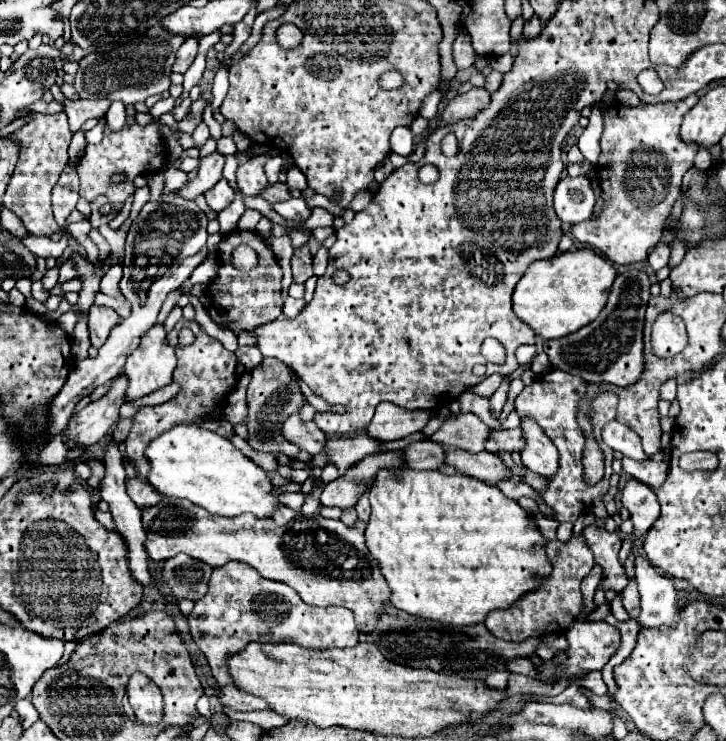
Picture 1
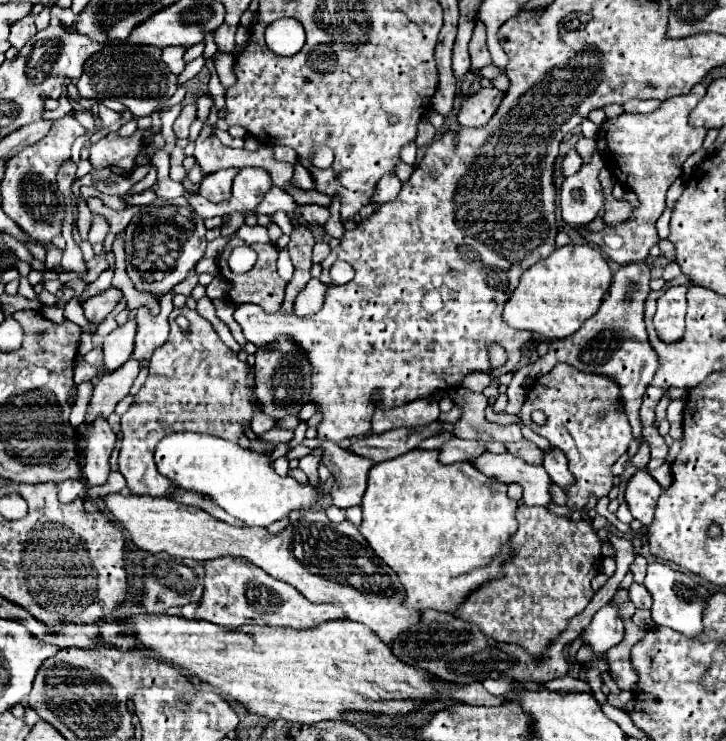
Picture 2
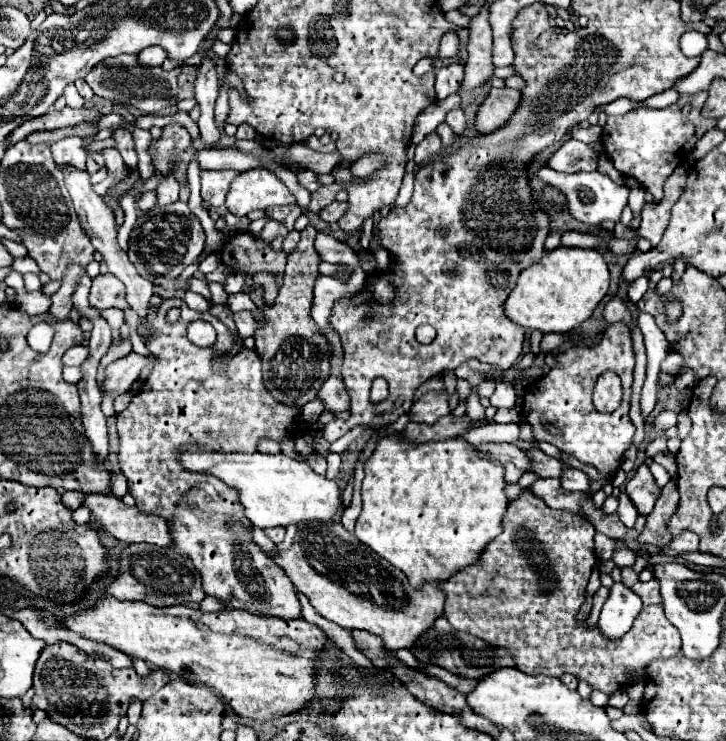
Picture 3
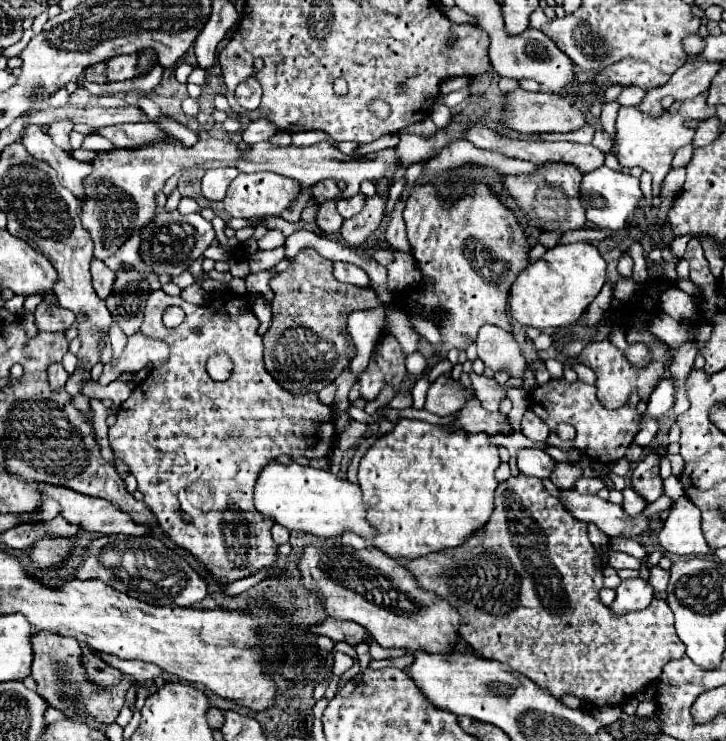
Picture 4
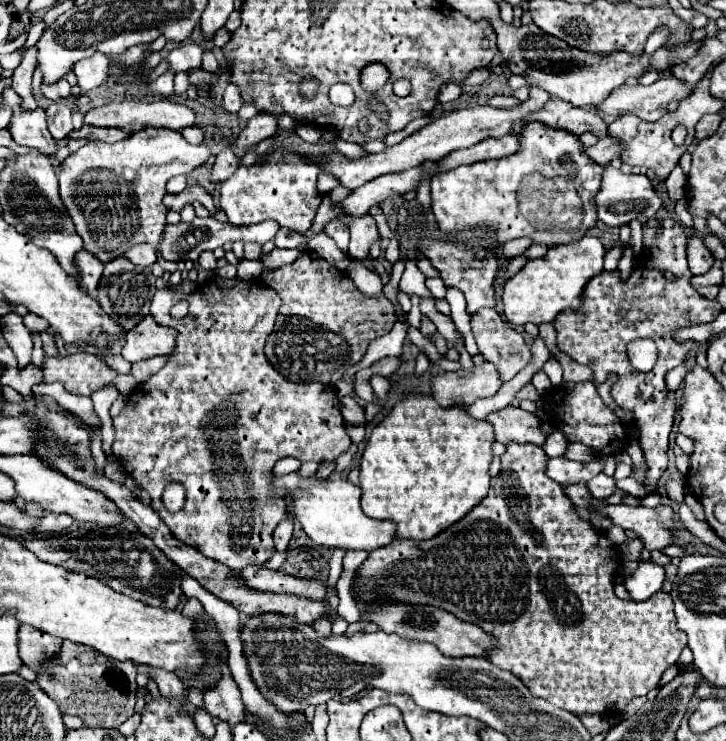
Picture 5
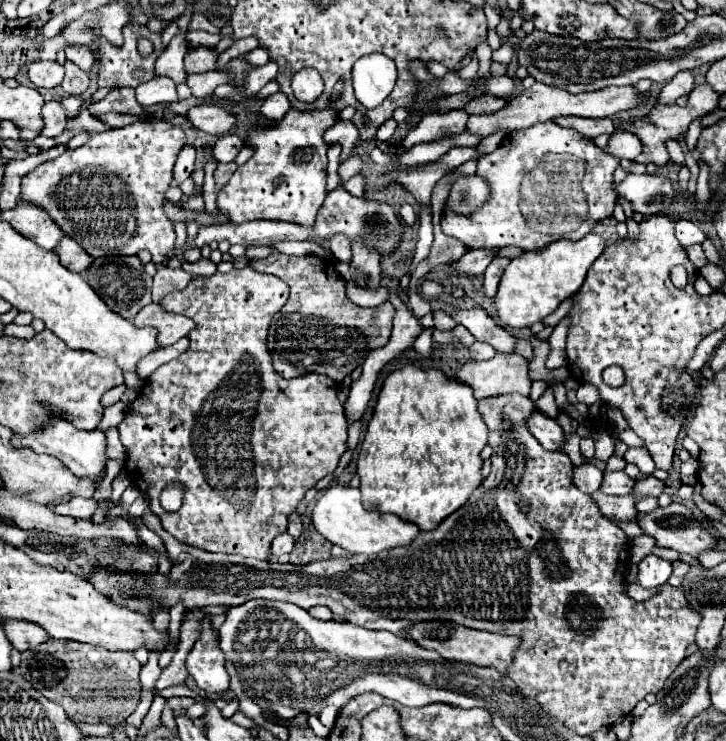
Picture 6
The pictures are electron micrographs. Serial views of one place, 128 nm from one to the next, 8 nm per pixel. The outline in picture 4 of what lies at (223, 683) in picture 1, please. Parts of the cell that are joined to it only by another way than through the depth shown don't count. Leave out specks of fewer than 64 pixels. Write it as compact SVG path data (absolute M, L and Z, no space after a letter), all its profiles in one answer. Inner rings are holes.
M154 290L146 302L146 310L144 310L144 324L140 326L140 330L148 336L148 338L156 338L156 340L166 340L170 344L170 360L160 366L160 368L154 368L150 372L150 376L138 384L138 390L140 390L140 396L136 396L136 390L132 392L132 396L118 408L118 420L114 426L110 426L110 446L114 450L114 454L130 468L130 474L136 478L138 482L138 490L144 494L144 502L146 506L156 514L162 530L178 544L182 546L184 550L188 550L192 556L196 556L200 562L206 564L206 568L212 572L212 576L220 582L220 584L228 584L228 582L234 582L238 578L244 578L244 576L250 576L254 574L256 570L260 568L266 568L266 566L272 566L274 562L274 556L276 556L276 550L278 546L274 544L272 540L272 520L264 520L264 516L260 516L260 512L254 510L254 504L252 504L252 492L254 492L254 486L256 486L256 476L260 476L260 468L264 468L264 464L276 460L278 456L282 454L290 454L290 456L306 456L306 458L328 458L334 450L334 444L336 444L336 426L334 426L334 410L332 406L328 404L322 404L318 400L318 394L314 392L308 392L308 394L292 394L284 388L280 388L280 384L276 384L276 380L270 376L270 372L264 368L264 360L262 360L262 336L258 334L258 328L260 328L260 320L256 318L256 314L252 312L252 306L250 306L250 300L248 300L248 294L234 294L234 292L228 292L228 296L224 298L218 298L214 302L210 302L208 306L198 306L198 304L190 304L186 300L182 300L180 296L168 296L164 294L162 290ZM170 306L180 306L184 308L186 312L186 320L176 326L176 328L166 328L162 324L162 314L166 308ZM218 352L226 352L234 364L232 372L230 372L230 378L228 380L212 380L208 370L206 370L206 362L212 354L218 354Z

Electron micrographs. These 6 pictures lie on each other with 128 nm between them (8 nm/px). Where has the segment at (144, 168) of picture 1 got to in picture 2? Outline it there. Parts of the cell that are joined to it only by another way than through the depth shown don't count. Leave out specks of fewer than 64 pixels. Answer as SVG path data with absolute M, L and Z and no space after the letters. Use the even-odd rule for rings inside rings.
M136 130L128 138L120 138L116 132L102 136L90 146L90 162L94 168L120 166L130 170L136 156L142 152L142 130Z

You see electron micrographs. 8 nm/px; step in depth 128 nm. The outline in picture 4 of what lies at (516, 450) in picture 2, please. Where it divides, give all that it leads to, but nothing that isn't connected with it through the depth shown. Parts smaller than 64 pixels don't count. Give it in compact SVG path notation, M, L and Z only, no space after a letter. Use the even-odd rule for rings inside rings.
M584 456L580 462L574 462L574 464L564 464L560 462L556 466L556 470L552 472L550 480L560 488L560 490L574 490L574 484L576 480L582 476L584 468L588 468L592 462Z

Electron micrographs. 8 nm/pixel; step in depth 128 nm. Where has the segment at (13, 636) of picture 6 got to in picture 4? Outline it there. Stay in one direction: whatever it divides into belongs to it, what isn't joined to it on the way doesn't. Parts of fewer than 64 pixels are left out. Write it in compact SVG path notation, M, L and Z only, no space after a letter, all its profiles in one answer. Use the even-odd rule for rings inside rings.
M38 632L32 636L32 650L34 650L34 662L32 662L32 678L36 680L38 688L36 692L44 696L44 700L66 712L72 720L82 722L96 722L98 724L112 724L124 704L126 692L104 692L88 682L80 658L72 658L72 640L62 638L54 632Z

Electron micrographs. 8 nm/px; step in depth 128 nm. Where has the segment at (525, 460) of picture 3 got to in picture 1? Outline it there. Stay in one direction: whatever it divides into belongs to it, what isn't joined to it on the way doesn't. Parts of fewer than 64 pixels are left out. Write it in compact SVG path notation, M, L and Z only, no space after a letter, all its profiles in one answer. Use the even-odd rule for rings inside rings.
M422 440L406 446L406 466L410 468L440 468L446 464L446 450L444 444L434 440Z

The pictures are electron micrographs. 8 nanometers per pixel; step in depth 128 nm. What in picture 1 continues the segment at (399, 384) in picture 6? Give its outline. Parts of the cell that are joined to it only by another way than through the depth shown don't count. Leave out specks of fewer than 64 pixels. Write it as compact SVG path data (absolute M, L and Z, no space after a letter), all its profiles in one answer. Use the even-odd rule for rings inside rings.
M402 466L400 470L390 470L390 468L382 468L368 492L370 498L370 506L372 506L372 514L366 526L366 546L370 550L370 554L380 562L382 574L388 580L388 586L392 590L392 604L398 610L404 610L408 614L416 614L428 620L438 620L444 624L456 624L456 626L466 626L466 624L478 624L484 622L484 616L490 610L496 608L508 608L512 604L512 600L516 602L522 594L534 590L538 586L538 582L534 580L534 574L540 576L548 576L550 574L550 562L542 550L542 544L546 542L540 532L534 526L528 526L528 512L524 508L518 506L516 500L506 498L496 486L488 486L486 482L480 482L478 478L472 476L464 476L464 474L452 474L446 476L438 470L412 470L408 466Z

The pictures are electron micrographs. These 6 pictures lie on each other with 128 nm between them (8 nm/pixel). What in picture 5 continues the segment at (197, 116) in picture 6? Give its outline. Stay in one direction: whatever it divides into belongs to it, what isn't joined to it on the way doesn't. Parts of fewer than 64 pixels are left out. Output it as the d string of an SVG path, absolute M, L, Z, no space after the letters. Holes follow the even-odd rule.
M168 98L156 100L156 102L112 102L106 106L98 106L98 108L90 108L84 116L84 122L90 126L114 126L126 132L134 132L134 130L142 130L146 126L160 126L160 128L170 128L170 130L182 130L186 126L194 126L196 124L196 112L184 104L176 104Z

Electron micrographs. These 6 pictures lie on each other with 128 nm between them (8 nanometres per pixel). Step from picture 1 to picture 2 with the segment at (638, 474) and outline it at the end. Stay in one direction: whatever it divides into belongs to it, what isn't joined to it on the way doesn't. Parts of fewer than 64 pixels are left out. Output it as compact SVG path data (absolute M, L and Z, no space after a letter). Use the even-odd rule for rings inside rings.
M662 464L658 470L648 470L648 472L654 476L654 480L656 480L662 488L668 488L668 486L670 486L670 482L672 482L670 464Z

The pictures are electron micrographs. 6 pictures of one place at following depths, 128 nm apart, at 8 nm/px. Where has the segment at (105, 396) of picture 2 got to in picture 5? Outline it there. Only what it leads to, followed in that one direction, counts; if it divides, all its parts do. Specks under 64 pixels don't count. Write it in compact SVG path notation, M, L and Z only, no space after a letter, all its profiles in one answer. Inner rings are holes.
M148 314L140 324L136 324L136 328L132 328L126 334L122 356L128 362L138 362L144 358L170 354L174 344L176 344L176 330L156 324L152 320L152 314Z

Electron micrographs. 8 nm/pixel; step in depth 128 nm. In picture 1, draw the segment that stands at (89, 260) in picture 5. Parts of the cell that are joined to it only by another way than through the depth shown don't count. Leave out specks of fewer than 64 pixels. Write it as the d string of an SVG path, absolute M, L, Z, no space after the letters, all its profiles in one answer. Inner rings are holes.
M92 304L88 310L88 330L90 330L92 346L100 348L106 342L112 326L116 322L118 322L118 314L112 308Z

